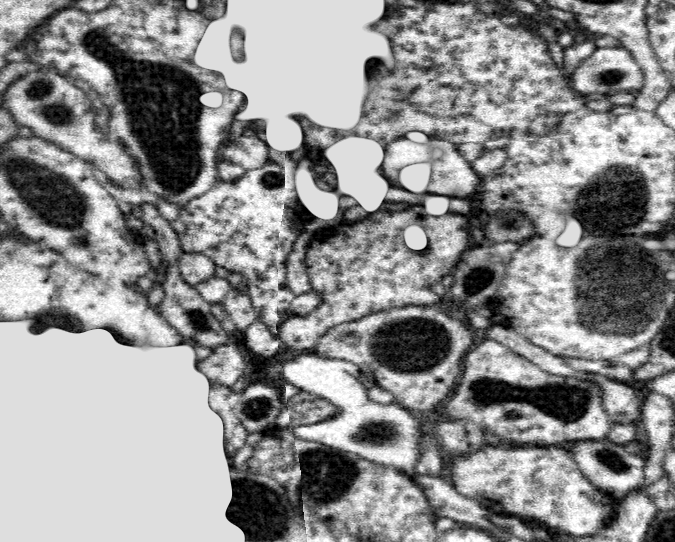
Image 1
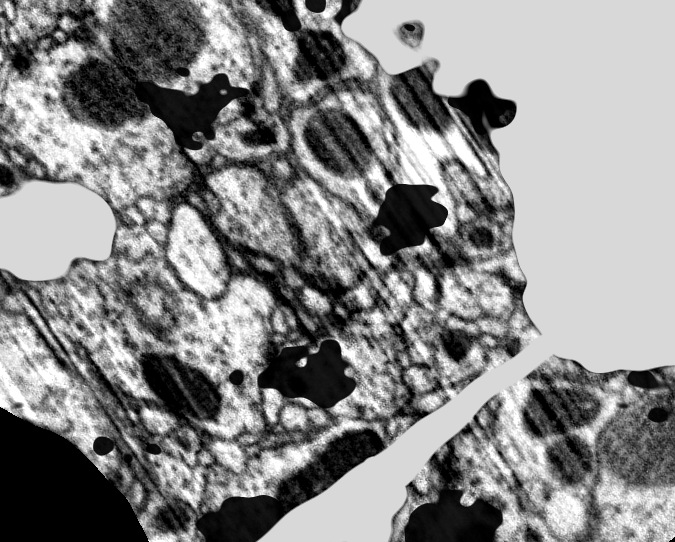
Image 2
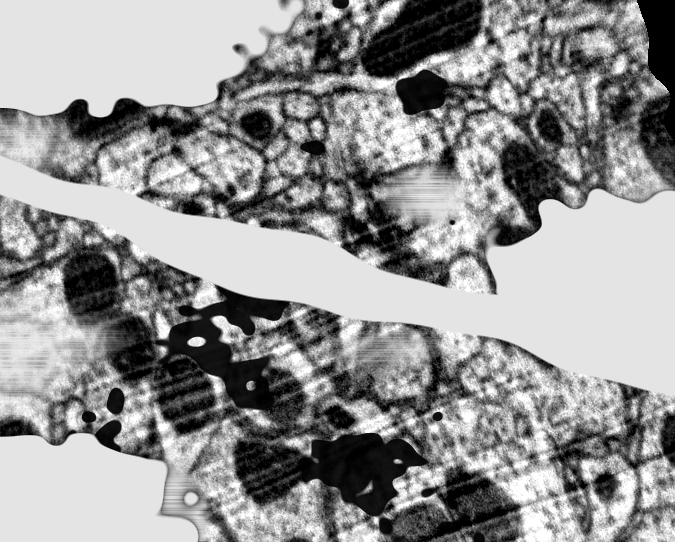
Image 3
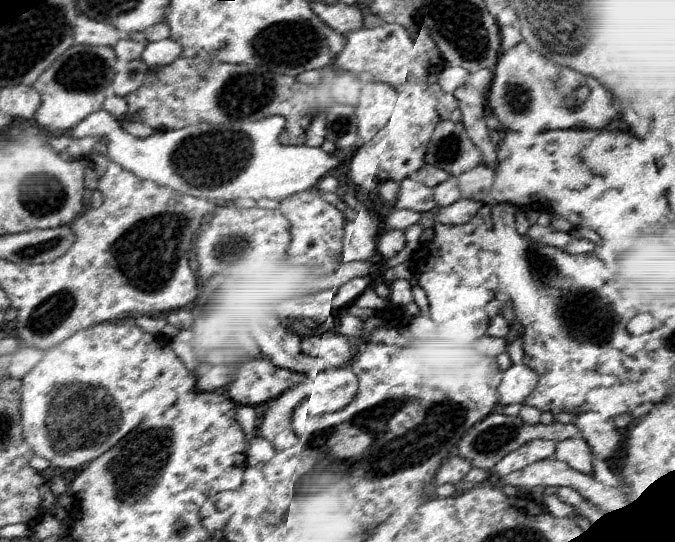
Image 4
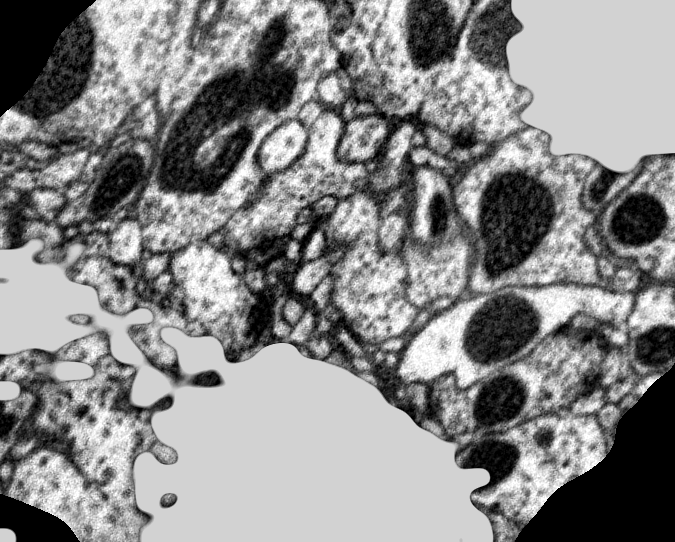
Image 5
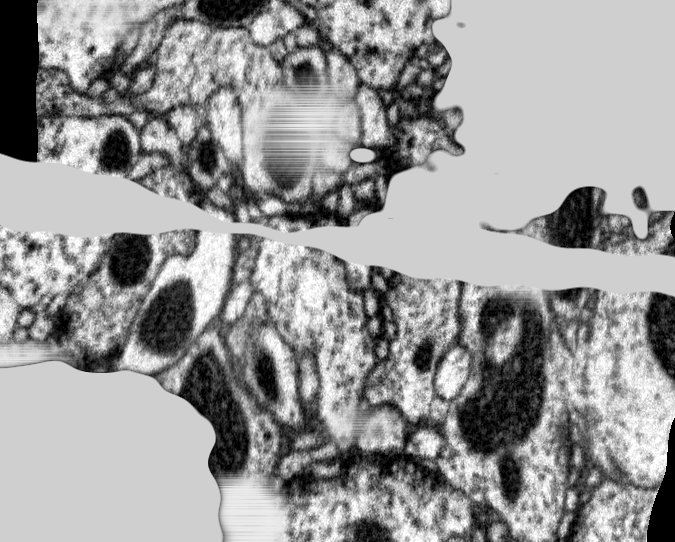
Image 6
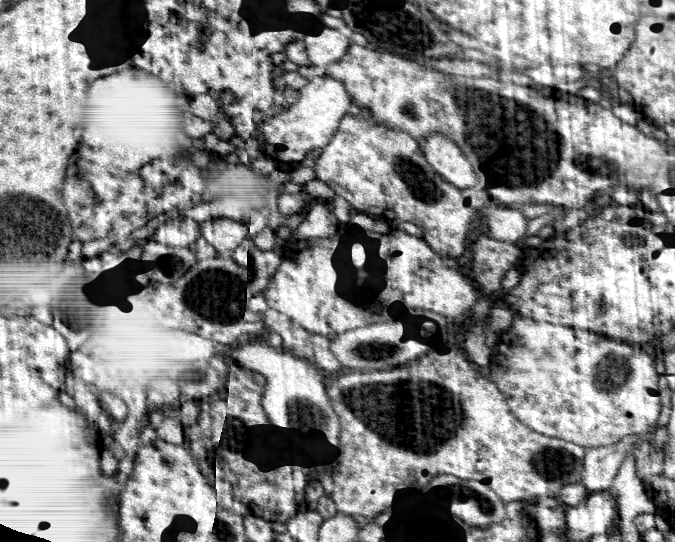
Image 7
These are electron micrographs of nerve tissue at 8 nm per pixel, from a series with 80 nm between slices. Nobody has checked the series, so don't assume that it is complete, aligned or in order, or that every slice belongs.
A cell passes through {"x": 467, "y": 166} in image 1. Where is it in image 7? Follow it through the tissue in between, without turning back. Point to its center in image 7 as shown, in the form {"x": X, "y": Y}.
{"x": 441, "y": 153}

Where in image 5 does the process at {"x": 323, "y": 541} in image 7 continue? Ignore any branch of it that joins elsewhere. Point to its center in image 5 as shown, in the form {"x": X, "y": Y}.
{"x": 476, "y": 335}

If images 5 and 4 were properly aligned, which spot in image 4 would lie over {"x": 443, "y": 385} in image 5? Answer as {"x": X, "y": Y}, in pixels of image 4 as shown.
{"x": 290, "y": 134}

